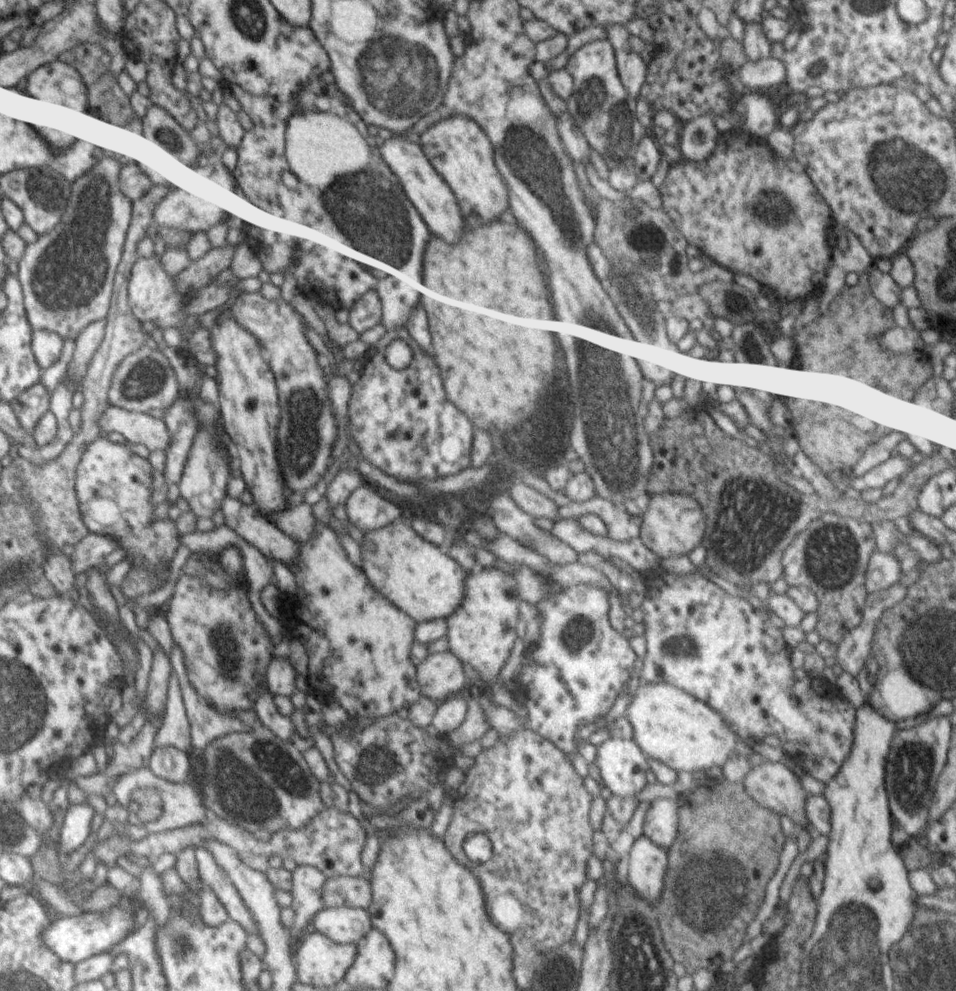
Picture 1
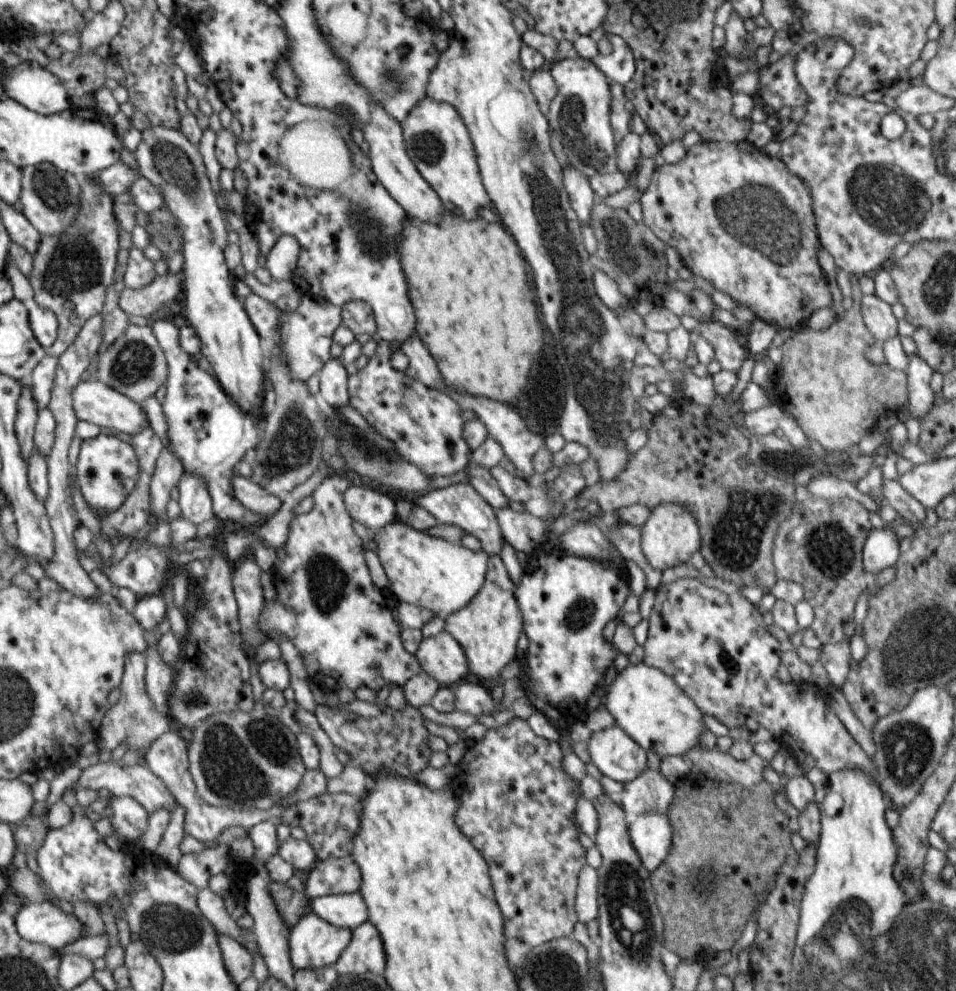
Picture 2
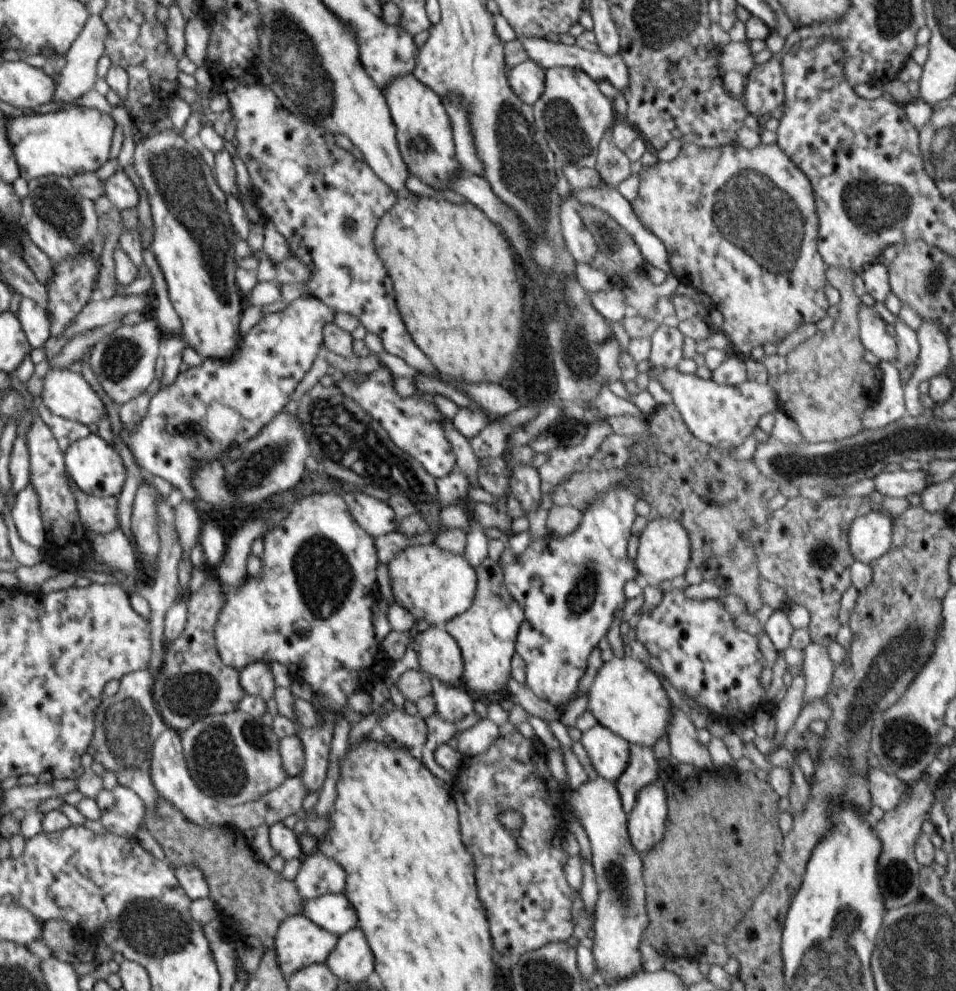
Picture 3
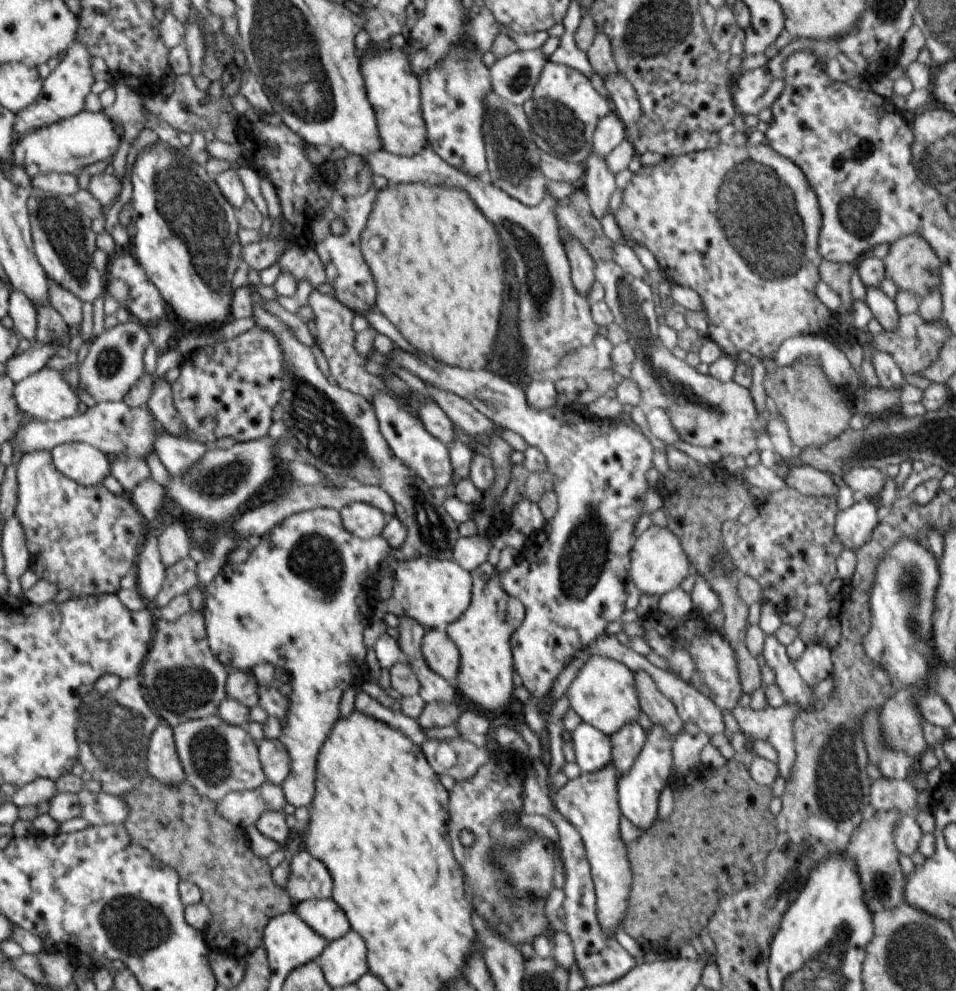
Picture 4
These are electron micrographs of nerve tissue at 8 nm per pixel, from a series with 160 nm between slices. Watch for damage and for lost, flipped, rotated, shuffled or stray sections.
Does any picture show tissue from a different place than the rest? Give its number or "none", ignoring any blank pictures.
none

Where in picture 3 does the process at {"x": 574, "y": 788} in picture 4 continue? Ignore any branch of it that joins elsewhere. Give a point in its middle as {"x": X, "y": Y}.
{"x": 621, "y": 918}

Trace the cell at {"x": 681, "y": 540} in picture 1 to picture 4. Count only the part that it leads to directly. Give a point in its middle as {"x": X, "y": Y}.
{"x": 658, "y": 564}

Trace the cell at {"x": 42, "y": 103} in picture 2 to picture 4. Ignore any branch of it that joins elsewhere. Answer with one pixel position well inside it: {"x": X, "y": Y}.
{"x": 13, "y": 86}

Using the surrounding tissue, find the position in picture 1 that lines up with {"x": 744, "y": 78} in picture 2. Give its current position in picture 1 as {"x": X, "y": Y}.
{"x": 750, "y": 61}

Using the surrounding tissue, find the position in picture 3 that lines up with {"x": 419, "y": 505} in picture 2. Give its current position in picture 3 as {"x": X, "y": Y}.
{"x": 419, "y": 505}

